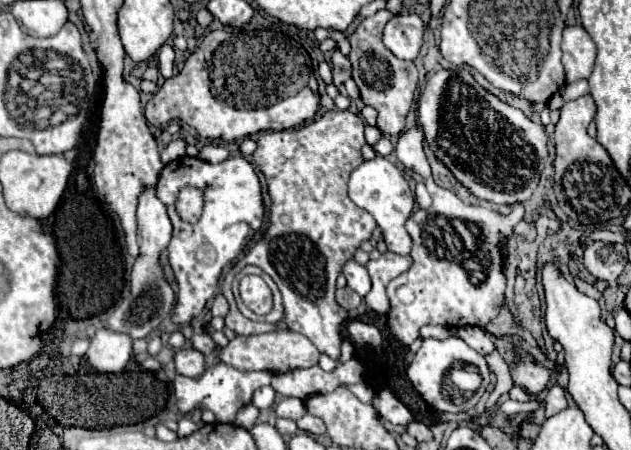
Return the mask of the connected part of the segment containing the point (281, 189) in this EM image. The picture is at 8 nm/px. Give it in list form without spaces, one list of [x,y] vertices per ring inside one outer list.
[[[332,109],[326,111],[316,121],[292,129],[292,131],[270,131],[262,133],[258,139],[258,149],[254,151],[254,161],[258,169],[268,177],[268,193],[272,197],[270,207],[270,227],[266,229],[264,237],[240,259],[236,265],[228,271],[226,281],[222,285],[222,295],[228,299],[230,305],[234,305],[234,297],[230,297],[230,279],[244,269],[246,265],[258,265],[262,271],[266,271],[274,283],[278,285],[282,299],[284,299],[284,319],[282,327],[306,335],[320,353],[326,353],[334,361],[340,359],[340,341],[342,341],[342,325],[374,325],[362,321],[348,321],[348,311],[342,309],[336,299],[336,277],[340,275],[346,261],[354,259],[356,249],[362,241],[372,237],[372,231],[376,229],[374,217],[366,211],[354,205],[354,201],[348,197],[348,177],[350,173],[362,165],[362,145],[366,145],[364,137],[364,119],[352,111],[340,111]]]

